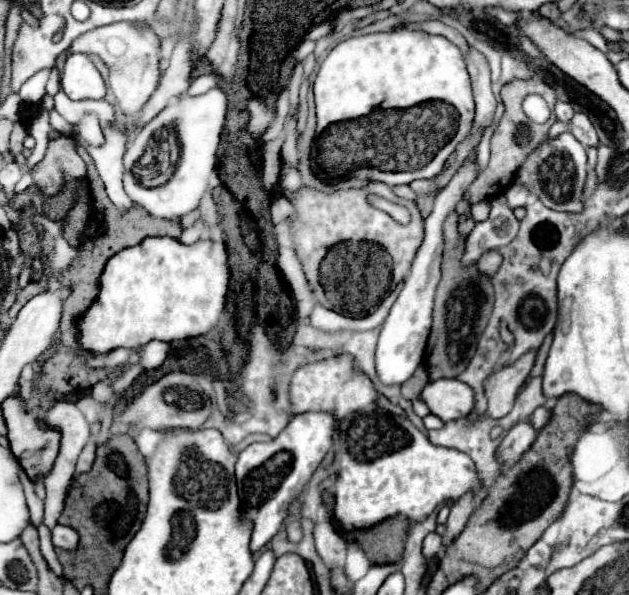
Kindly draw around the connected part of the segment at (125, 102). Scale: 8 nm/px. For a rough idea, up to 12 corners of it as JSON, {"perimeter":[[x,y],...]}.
{"perimeter":[[145,22],[89,30],[69,54],[91,52],[127,116],[161,76],[159,36]]}

